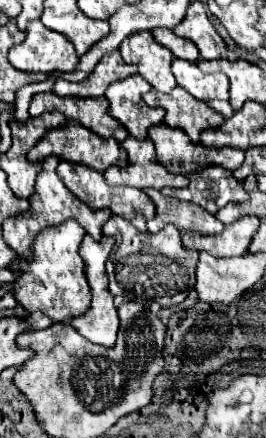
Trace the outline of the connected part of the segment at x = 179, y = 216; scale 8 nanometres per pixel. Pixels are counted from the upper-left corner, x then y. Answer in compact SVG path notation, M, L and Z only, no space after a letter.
M146 189L146 193L156 205L156 217L148 221L150 233L158 233L168 223L176 225L180 231L190 229L202 235L216 235L224 229L224 225L200 205L192 205L188 201L166 197L164 193L156 189Z

